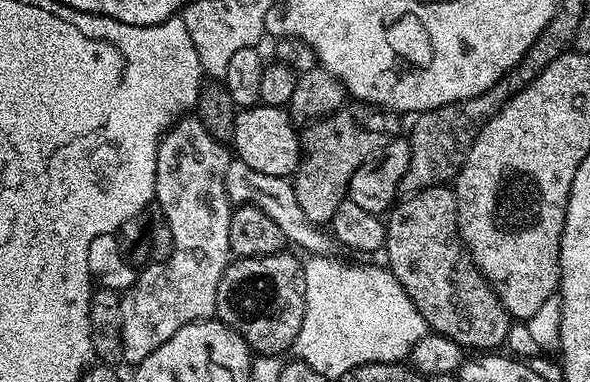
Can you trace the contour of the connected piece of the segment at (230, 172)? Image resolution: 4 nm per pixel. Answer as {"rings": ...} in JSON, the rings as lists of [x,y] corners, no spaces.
{"rings":[[[234,158],[231,159],[224,174],[224,186],[231,205],[250,204],[252,207],[262,208],[264,214],[268,214],[269,218],[280,226],[287,241],[291,245],[295,244],[293,245],[295,249],[303,248],[306,254],[326,254],[331,251],[329,249],[330,244],[332,245],[331,237],[325,231],[322,233],[316,225],[310,224],[309,214],[302,209],[303,201],[287,177],[260,174],[260,170],[252,170],[252,166],[247,166],[244,161]]]}

